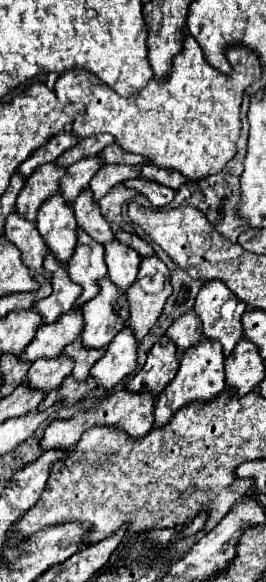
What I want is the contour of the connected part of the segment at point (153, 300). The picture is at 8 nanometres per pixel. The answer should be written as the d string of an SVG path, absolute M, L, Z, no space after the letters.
M138 280L128 288L126 296L128 296L130 318L128 318L126 326L132 330L136 340L142 340L150 332L150 328L156 324L158 316L162 314L162 306L164 306L166 298L170 296L170 292L172 292L170 282L164 284L164 290L160 294L146 294L140 288Z

